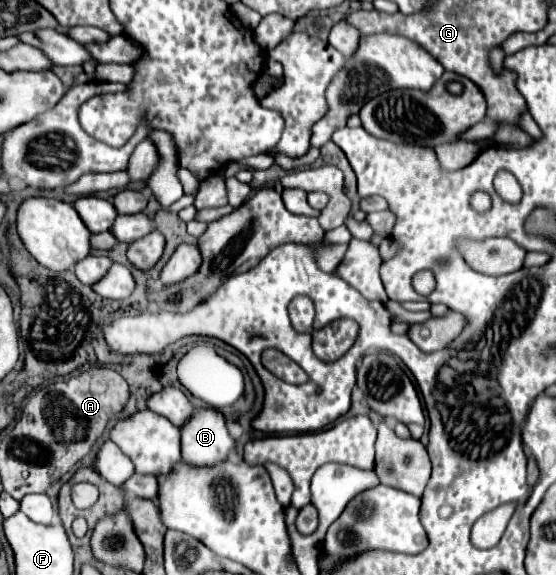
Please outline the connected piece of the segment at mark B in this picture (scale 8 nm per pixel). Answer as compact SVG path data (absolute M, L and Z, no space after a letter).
M199 408L181 426L181 458L193 466L213 466L227 460L235 448L225 418L213 408Z

